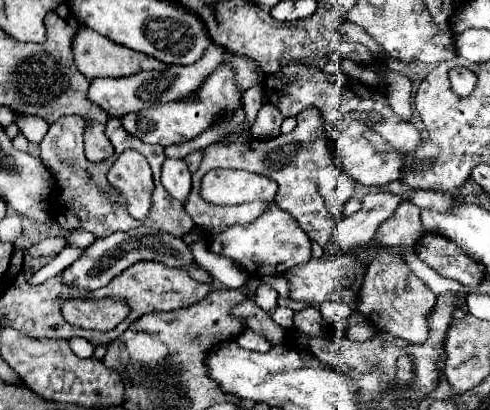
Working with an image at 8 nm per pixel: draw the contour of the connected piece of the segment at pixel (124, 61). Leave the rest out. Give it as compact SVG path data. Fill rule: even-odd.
M80 26L78 32L76 32L74 38L72 38L72 54L74 54L76 68L78 68L88 80L104 78L104 76L120 78L120 76L130 76L130 74L142 72L142 70L162 70L162 68L166 68L166 64L154 60L152 56L146 56L146 54L142 54L142 52L134 52L134 50L126 48L126 46L114 44L112 40L100 36L98 32L94 32L94 30L86 28L86 26Z

